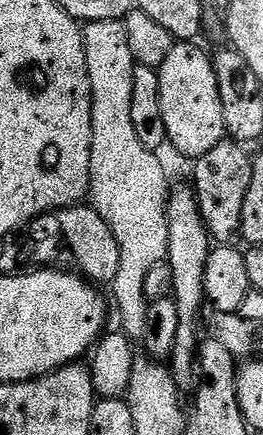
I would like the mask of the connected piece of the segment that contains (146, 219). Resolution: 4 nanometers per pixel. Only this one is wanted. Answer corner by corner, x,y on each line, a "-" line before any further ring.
106,19
96,23
87,23
83,27
83,44
91,82
91,108
93,109
93,141
91,142
91,189
90,206
113,229
117,237
117,249
121,249
121,261
117,265
117,277
109,285
109,295
113,307
119,310
119,319
123,322
122,334
132,341
142,340
145,333
146,311
149,304
147,278
160,266
166,264
169,253
169,217
167,216
167,196
169,182
167,171
156,152
145,149
133,130
133,73
137,66
133,53
129,50
129,36
125,25
117,19

